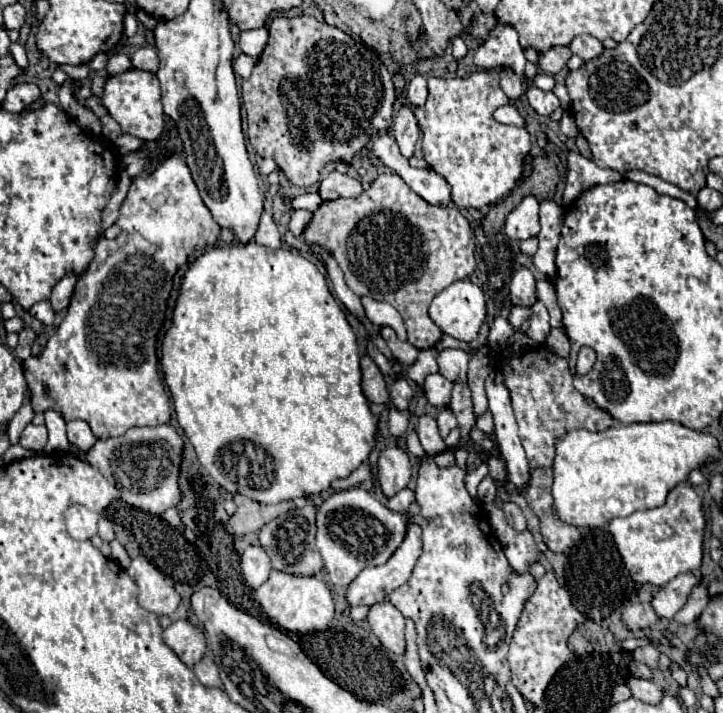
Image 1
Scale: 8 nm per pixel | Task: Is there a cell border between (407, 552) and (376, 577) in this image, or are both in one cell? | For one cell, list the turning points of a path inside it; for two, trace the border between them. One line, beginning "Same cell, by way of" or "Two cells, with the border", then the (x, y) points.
Same cell, by way of (394, 564)

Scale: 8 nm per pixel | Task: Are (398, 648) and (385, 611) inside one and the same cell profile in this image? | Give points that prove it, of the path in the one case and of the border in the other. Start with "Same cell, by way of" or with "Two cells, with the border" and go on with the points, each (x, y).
Same cell, by way of (392, 630)

